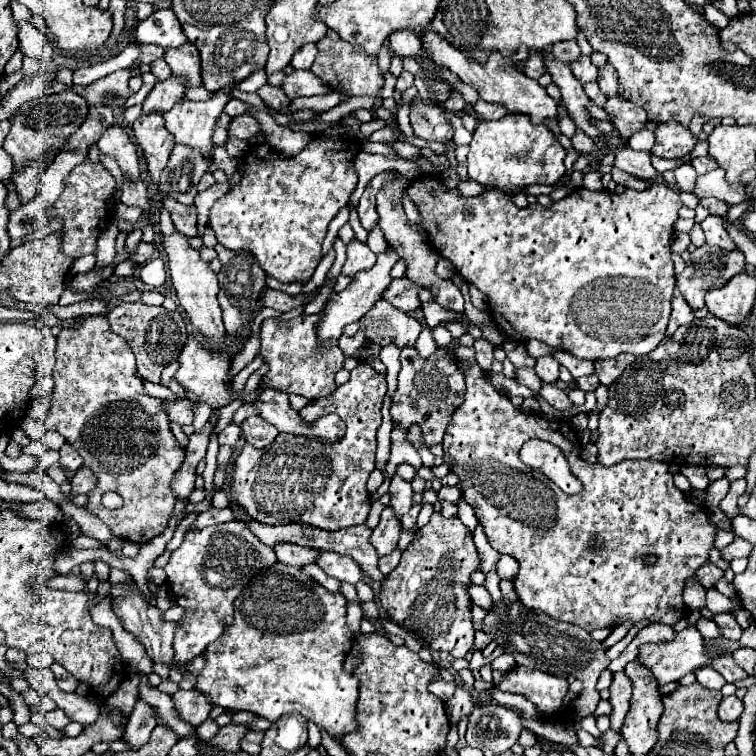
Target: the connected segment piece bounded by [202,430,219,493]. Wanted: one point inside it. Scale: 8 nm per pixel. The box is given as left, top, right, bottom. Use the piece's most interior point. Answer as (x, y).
(210, 459)

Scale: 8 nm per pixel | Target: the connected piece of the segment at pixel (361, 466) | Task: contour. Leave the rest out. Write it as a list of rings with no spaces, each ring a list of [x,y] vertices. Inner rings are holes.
[[[360,362],[356,370],[352,370],[350,380],[344,386],[338,386],[336,392],[328,398],[320,398],[310,402],[300,410],[302,420],[314,422],[320,416],[326,414],[338,414],[346,424],[346,436],[336,444],[320,444],[316,440],[304,438],[304,436],[290,436],[290,434],[278,434],[276,440],[266,446],[264,450],[256,450],[254,446],[246,444],[238,458],[234,460],[232,480],[230,480],[230,492],[232,500],[246,510],[250,518],[254,518],[260,524],[310,524],[322,530],[342,530],[350,526],[364,524],[370,512],[370,500],[366,490],[366,480],[370,472],[376,468],[374,456],[376,456],[376,430],[382,422],[382,400],[386,394],[386,378],[378,372],[374,372],[366,362]]]

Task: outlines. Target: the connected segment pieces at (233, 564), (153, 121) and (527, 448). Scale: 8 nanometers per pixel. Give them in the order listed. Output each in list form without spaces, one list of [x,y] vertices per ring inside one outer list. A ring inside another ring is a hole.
[[[240,520],[192,530],[186,534],[180,548],[172,552],[168,564],[164,566],[174,602],[184,608],[184,616],[178,620],[176,638],[172,644],[172,660],[178,670],[184,672],[192,658],[202,654],[210,642],[224,634],[224,628],[232,624],[232,602],[240,594],[242,584],[246,584],[256,570],[272,564],[276,564],[274,550],[256,540],[256,536]]]
[[[152,112],[152,114],[140,116],[134,122],[132,128],[134,128],[136,140],[144,148],[144,156],[146,156],[152,180],[158,184],[160,172],[166,168],[168,156],[170,156],[170,152],[174,148],[172,134],[168,134],[160,112]]]
[[[528,440],[522,446],[522,462],[548,476],[564,494],[580,494],[582,482],[570,472],[560,448],[544,440]]]

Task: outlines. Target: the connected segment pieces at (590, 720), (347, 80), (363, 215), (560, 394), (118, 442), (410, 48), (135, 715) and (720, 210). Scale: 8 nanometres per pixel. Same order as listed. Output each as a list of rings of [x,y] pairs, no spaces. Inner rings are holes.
[[[591,714],[590,716],[587,716],[581,720],[580,726],[582,729],[590,733],[592,736],[594,736],[597,741],[594,743],[594,747],[601,748],[602,747],[602,742],[601,742],[601,736],[602,733],[600,730],[597,728],[596,725],[596,719]]]
[[[328,30],[326,36],[318,42],[318,56],[310,68],[318,78],[322,78],[328,86],[332,86],[338,92],[350,92],[354,96],[360,94],[372,94],[376,96],[384,78],[382,72],[378,70],[378,62],[376,58],[364,54],[364,48],[360,46],[352,46],[348,42],[344,42],[336,32]]]
[[[386,172],[386,174],[378,174],[370,180],[370,184],[366,186],[360,204],[358,204],[358,216],[360,216],[360,224],[364,226],[366,232],[372,232],[372,228],[376,226],[376,194],[382,188],[382,184],[392,176],[394,172]]]
[[[542,384],[542,388],[540,388],[538,394],[540,394],[550,406],[554,406],[556,410],[566,410],[566,408],[572,406],[568,394],[566,394],[564,390],[556,388],[554,384]]]
[[[86,316],[82,322],[60,330],[56,346],[52,408],[44,420],[44,428],[58,432],[68,444],[72,444],[72,448],[84,458],[82,466],[94,472],[98,482],[96,488],[88,492],[86,510],[98,516],[114,536],[144,544],[166,530],[176,504],[176,494],[172,494],[170,482],[184,462],[184,450],[170,432],[168,416],[162,410],[162,400],[146,394],[142,380],[136,376],[136,360],[132,350],[118,334],[110,330],[106,316]],[[106,492],[120,494],[124,504],[116,510],[104,508],[102,496]]]
[[[410,30],[393,33],[389,37],[389,47],[398,56],[413,57],[421,49],[421,43],[417,36]],[[402,37],[402,41],[400,39]],[[397,38],[397,39],[396,39]]]
[[[138,700],[130,718],[128,718],[126,730],[122,734],[122,742],[128,744],[130,750],[140,750],[148,742],[154,728],[156,728],[154,708],[148,706],[146,702]]]
[[[702,198],[700,204],[702,204],[704,208],[708,208],[710,214],[714,214],[714,216],[722,216],[722,214],[726,214],[728,208],[730,208],[726,202],[720,202],[718,198]]]

